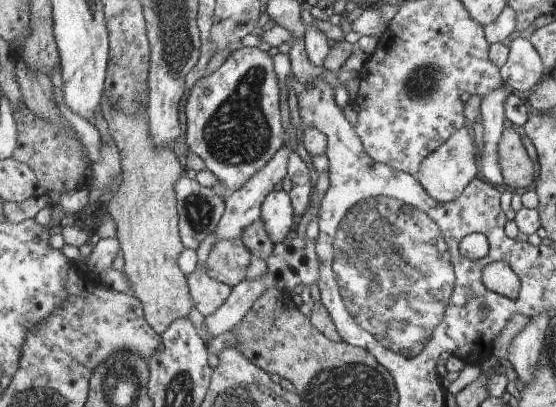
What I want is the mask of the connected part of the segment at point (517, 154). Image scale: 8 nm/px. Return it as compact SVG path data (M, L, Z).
M505 127L496 145L496 160L502 175L502 183L518 192L527 190L533 181L533 163L525 155L519 135Z

